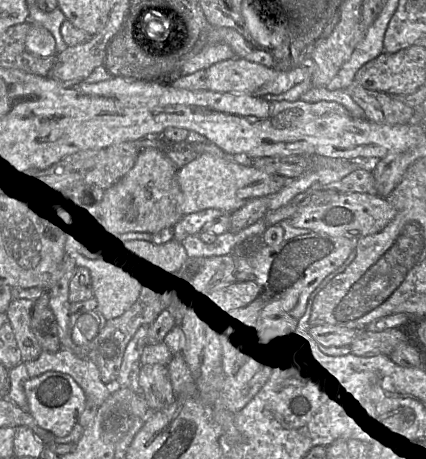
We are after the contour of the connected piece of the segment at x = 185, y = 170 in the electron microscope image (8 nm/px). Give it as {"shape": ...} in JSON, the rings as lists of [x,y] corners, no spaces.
{"shape":[[[200,154],[177,171],[176,179],[182,193],[181,213],[188,215],[206,209],[219,209],[232,213],[254,198],[270,196],[278,192],[286,179],[244,166],[210,154]]]}

